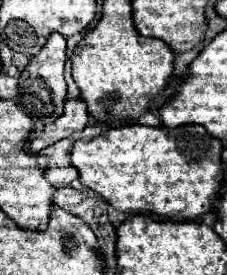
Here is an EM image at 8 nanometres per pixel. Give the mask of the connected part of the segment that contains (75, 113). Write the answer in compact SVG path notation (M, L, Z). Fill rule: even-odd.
M67 100L65 102L65 112L61 118L57 118L53 124L47 124L43 134L31 142L31 150L39 152L57 140L63 140L75 132L81 132L89 122L89 112L83 100Z

